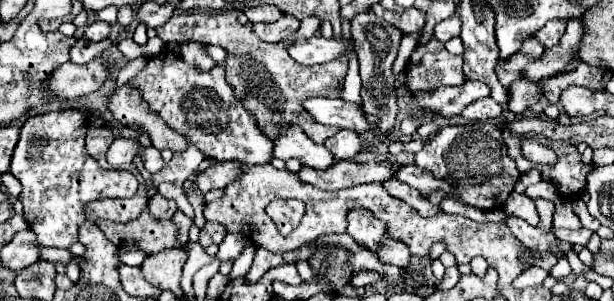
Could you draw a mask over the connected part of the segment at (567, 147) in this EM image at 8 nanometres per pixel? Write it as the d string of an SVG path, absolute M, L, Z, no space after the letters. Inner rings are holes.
M535 137L535 139L543 145L549 145L559 157L553 167L539 165L541 179L553 183L565 199L577 197L587 185L587 175L591 171L591 165L583 165L579 151L571 143L549 141L549 139L543 139L543 137Z

